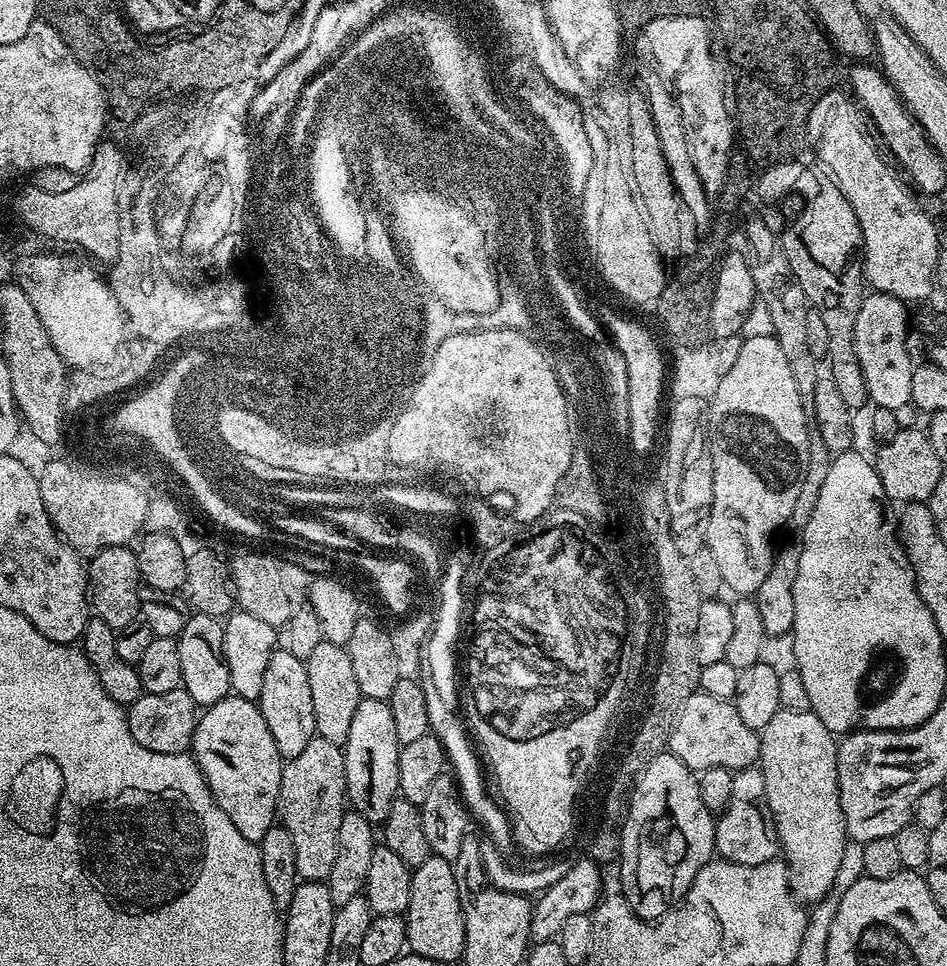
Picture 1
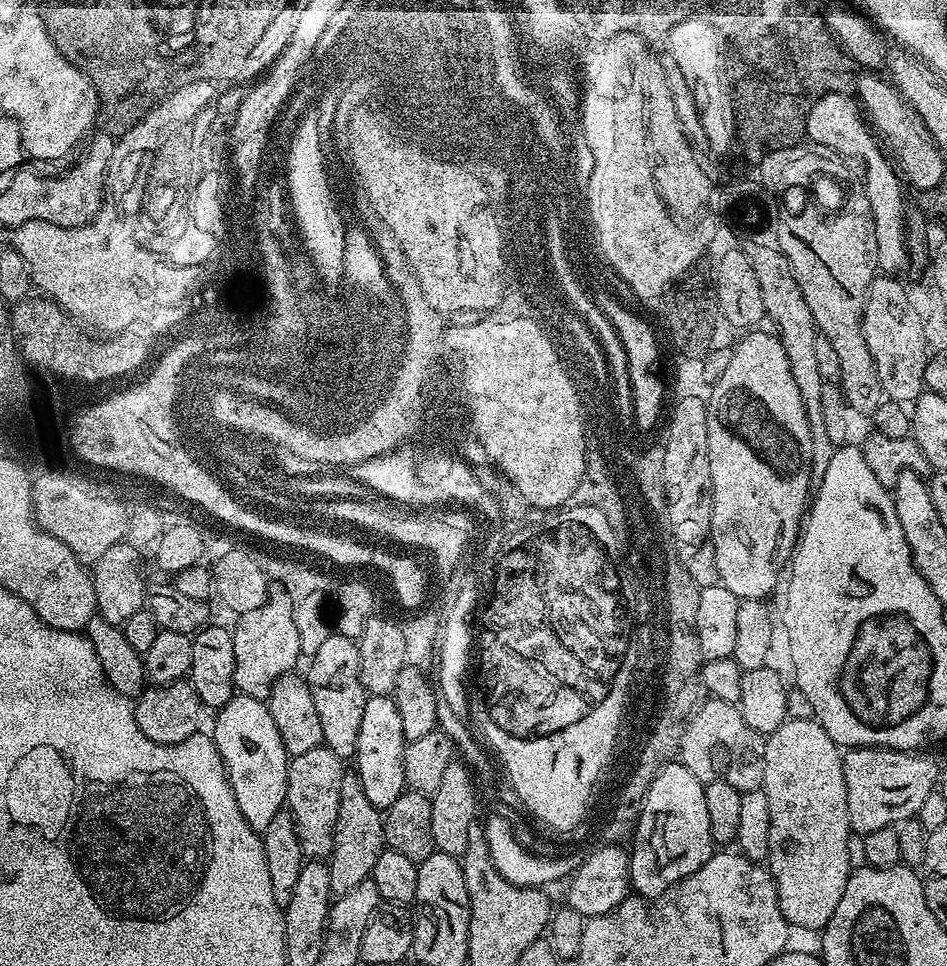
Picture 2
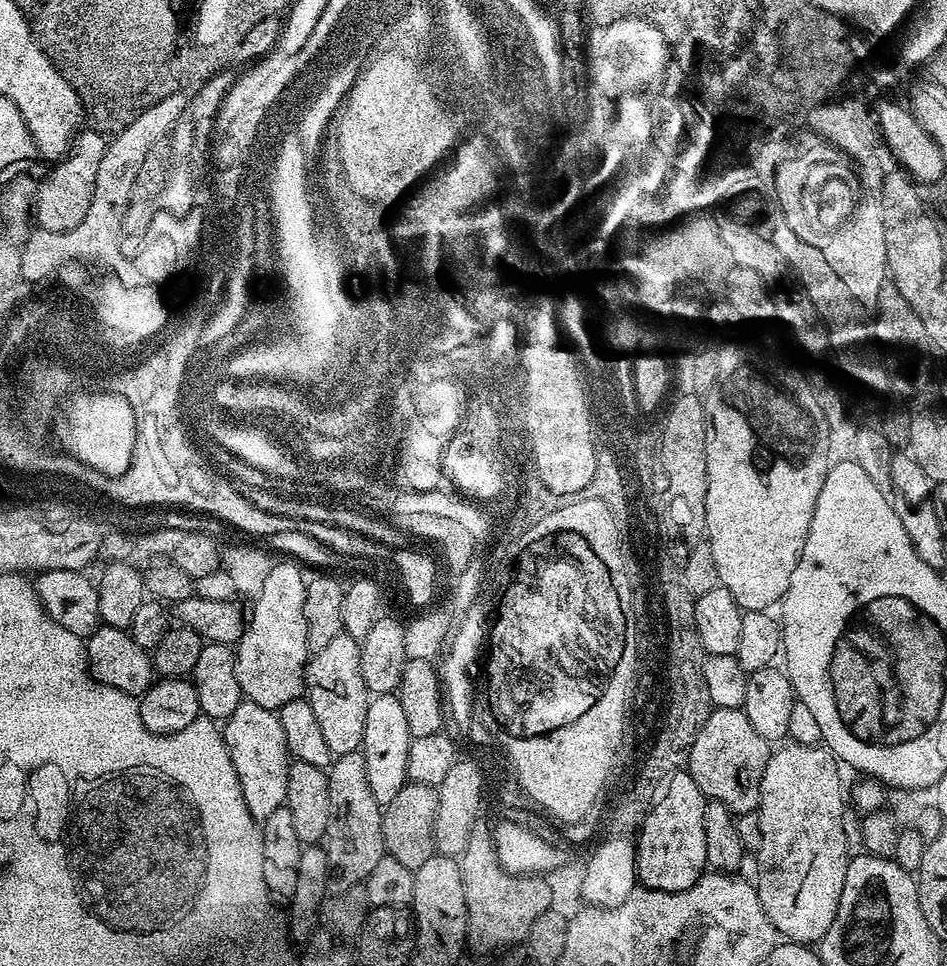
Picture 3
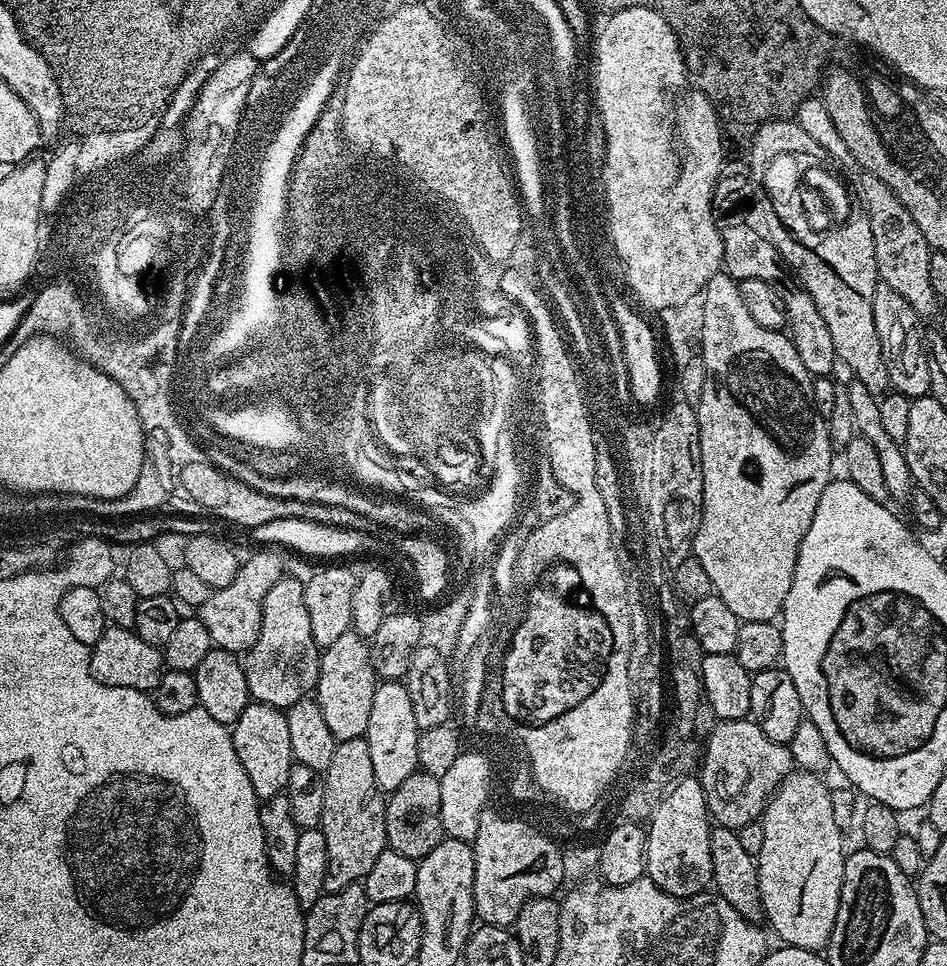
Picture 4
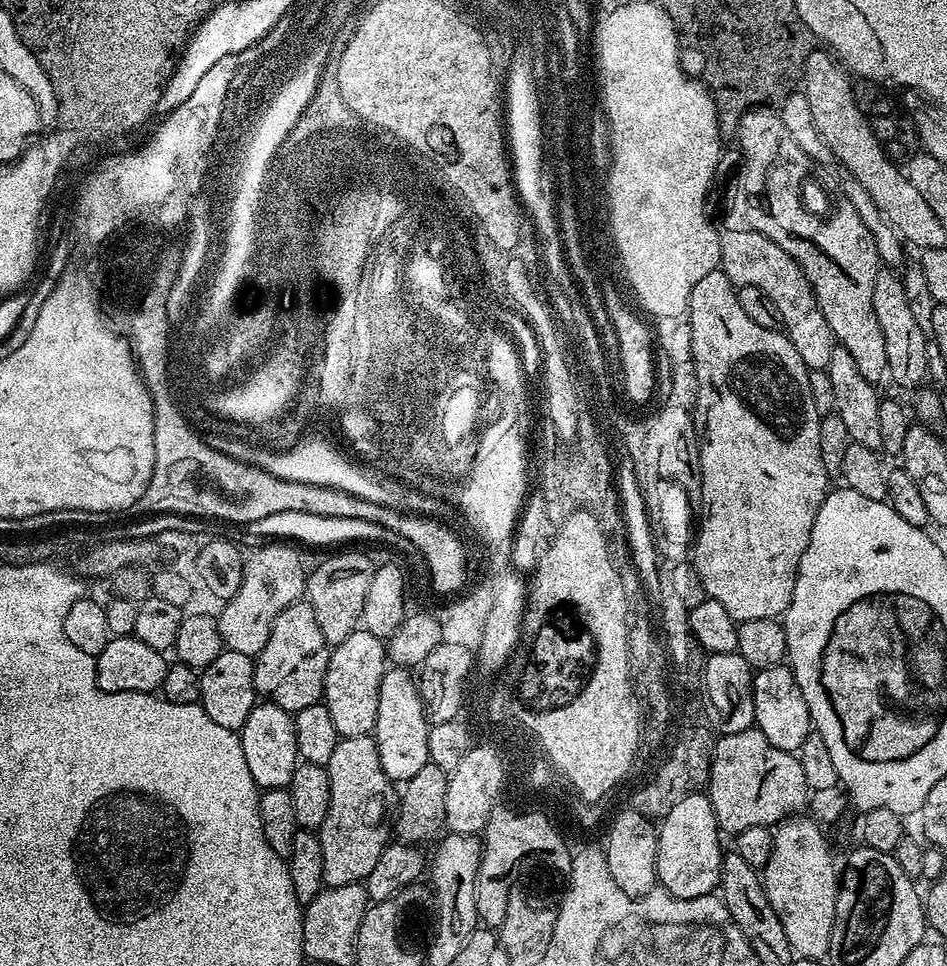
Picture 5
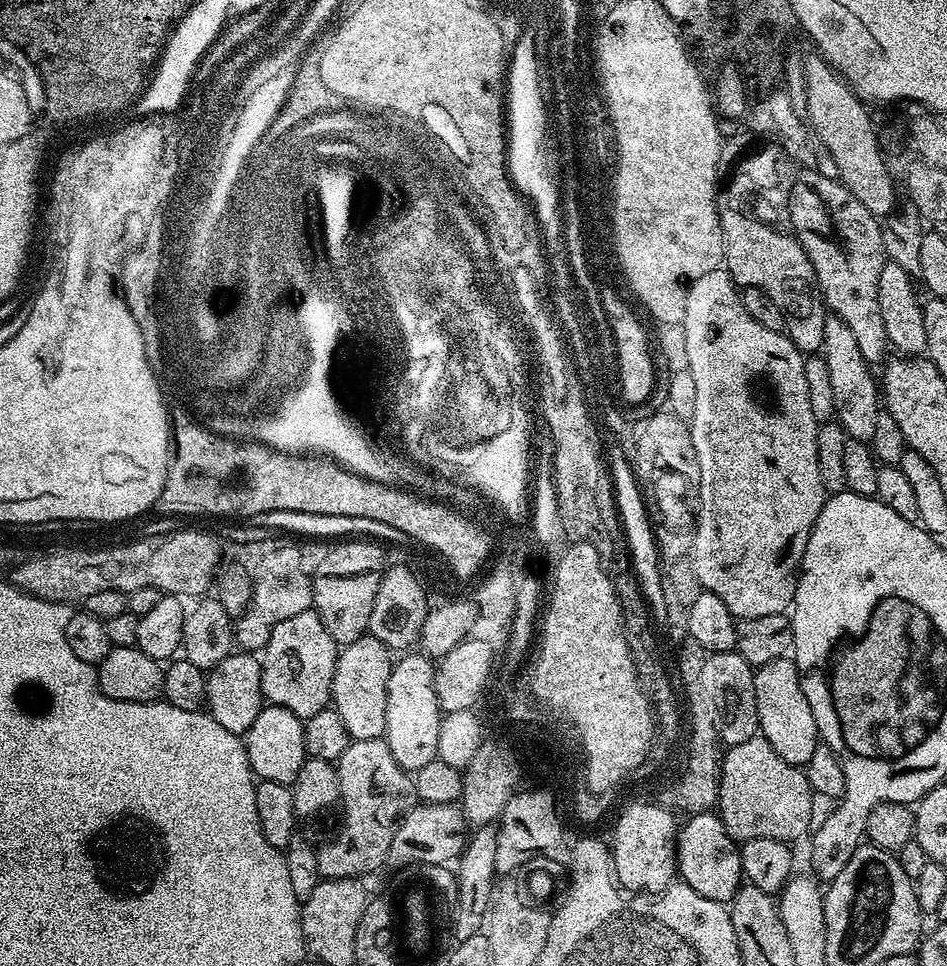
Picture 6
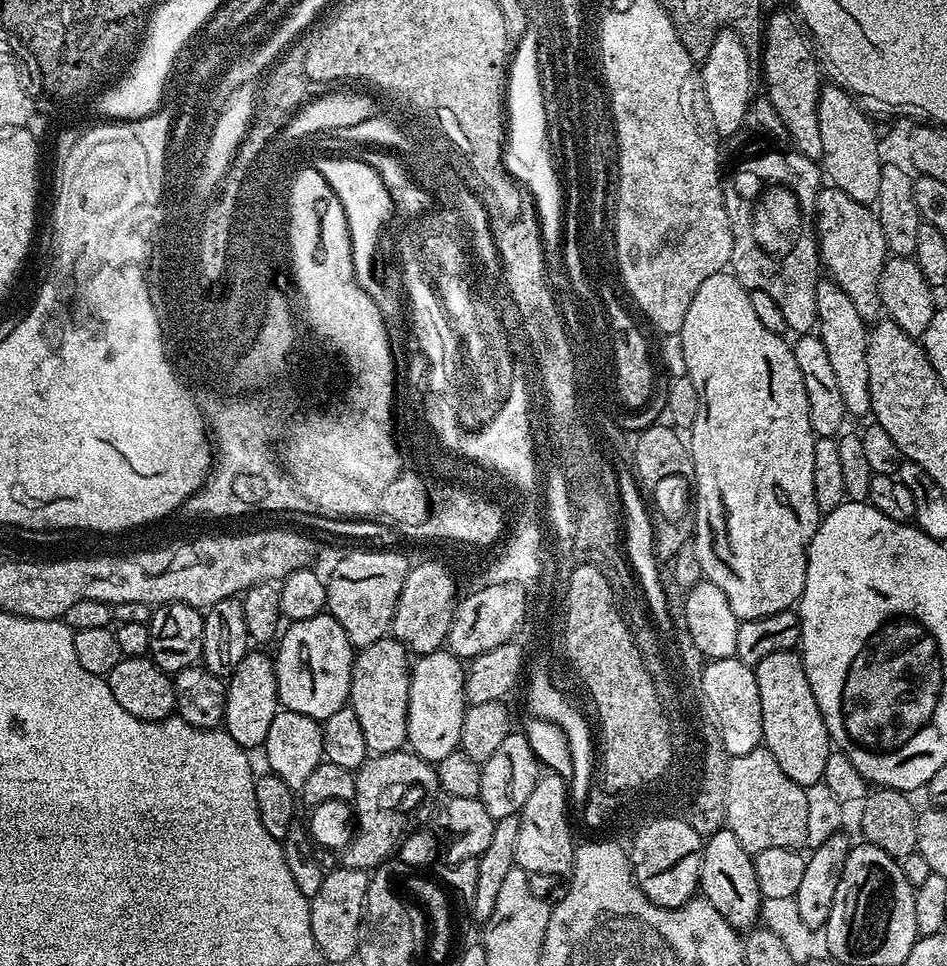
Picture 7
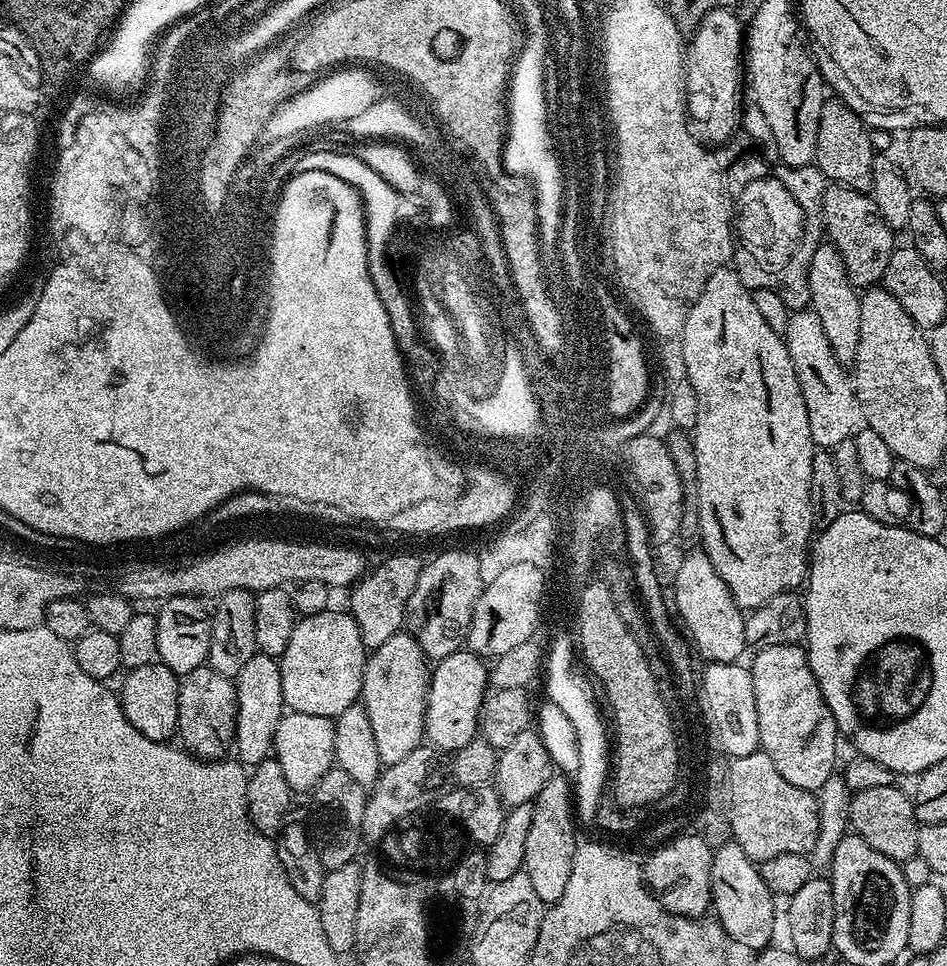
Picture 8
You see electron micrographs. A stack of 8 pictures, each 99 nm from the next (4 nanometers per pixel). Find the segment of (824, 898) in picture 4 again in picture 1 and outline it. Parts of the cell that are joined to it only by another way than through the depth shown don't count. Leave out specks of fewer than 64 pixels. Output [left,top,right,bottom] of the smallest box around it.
[758,708,850,906]

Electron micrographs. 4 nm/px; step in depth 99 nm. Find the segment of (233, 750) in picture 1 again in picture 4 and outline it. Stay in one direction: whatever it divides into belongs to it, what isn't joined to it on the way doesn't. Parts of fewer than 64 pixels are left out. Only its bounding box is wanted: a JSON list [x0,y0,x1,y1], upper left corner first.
[230,702,294,801]

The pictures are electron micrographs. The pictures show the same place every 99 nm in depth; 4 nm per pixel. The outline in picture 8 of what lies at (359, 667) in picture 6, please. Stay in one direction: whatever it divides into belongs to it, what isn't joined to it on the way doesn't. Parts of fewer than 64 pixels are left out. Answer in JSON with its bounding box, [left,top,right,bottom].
[360,630,430,765]

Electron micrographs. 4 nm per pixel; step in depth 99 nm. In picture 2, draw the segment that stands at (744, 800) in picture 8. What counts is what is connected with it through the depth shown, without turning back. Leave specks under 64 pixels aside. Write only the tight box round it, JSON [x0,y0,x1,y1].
[678,699,765,793]

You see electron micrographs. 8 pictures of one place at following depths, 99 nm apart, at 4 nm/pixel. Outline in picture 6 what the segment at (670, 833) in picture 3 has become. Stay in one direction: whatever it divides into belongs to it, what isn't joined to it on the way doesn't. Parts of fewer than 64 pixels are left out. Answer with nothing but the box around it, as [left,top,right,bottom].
[678,811,742,905]

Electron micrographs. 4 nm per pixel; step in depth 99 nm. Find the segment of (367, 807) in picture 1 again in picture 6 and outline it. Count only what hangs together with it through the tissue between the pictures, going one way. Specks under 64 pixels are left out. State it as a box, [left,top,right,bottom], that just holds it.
[384,654,442,770]

